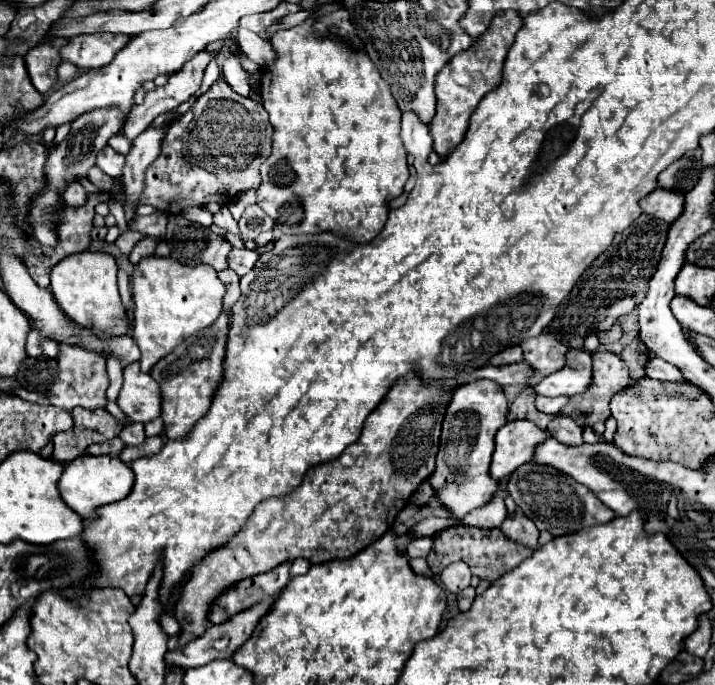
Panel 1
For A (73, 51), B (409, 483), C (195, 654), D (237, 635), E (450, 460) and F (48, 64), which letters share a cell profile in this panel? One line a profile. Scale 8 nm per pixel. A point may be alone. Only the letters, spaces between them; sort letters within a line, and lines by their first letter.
A
B
C D
E
F

